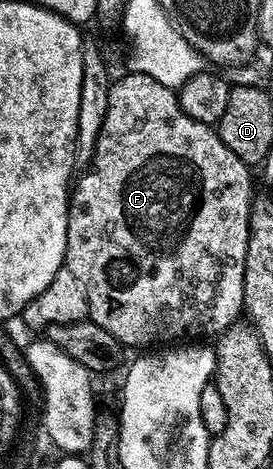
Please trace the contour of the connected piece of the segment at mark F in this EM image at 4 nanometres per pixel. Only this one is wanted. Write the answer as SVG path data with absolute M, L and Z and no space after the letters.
M124 72L120 79L118 77L111 83L109 88L109 107L106 108L105 122L101 126L101 132L97 137L96 150L93 152L89 169L84 175L75 179L74 185L70 190L68 199L68 231L66 232L66 252L64 253L64 265L70 272L74 272L74 276L78 276L78 280L82 284L82 288L86 292L86 300L88 301L88 318L97 322L102 328L106 328L106 332L110 332L110 336L114 336L121 342L125 348L132 346L144 346L140 348L152 348L155 342L164 342L160 344L172 344L177 340L200 340L203 334L212 334L211 336L219 336L237 321L236 318L241 317L244 310L244 261L246 260L246 244L248 243L248 213L252 207L252 199L254 197L254 189L252 190L252 174L253 171L242 160L238 160L238 156L234 156L234 152L230 152L230 148L226 148L226 144L222 144L219 133L212 126L202 124L198 120L194 120L190 116L186 116L186 112L182 112L180 100L175 89L167 87L166 84L160 84L158 80L154 80L151 76Z

